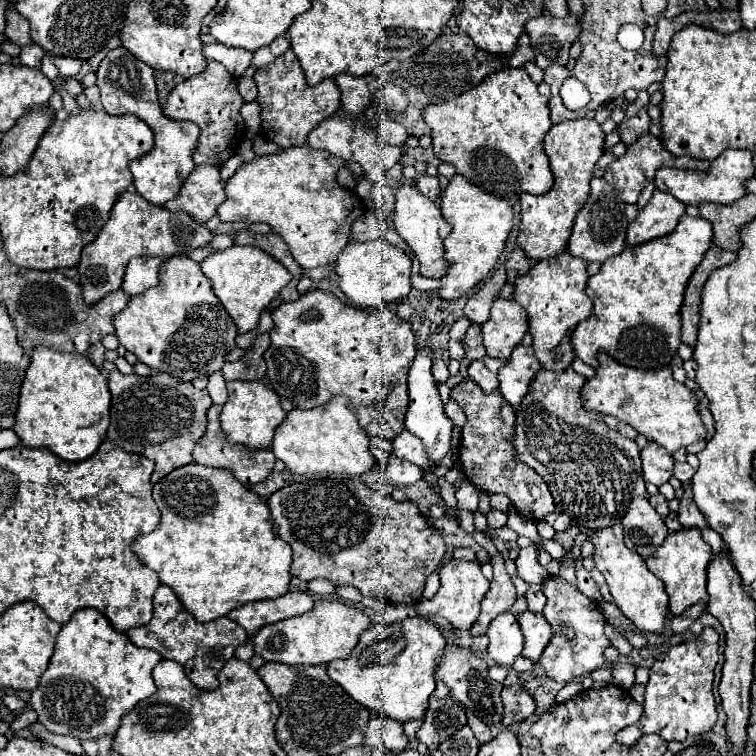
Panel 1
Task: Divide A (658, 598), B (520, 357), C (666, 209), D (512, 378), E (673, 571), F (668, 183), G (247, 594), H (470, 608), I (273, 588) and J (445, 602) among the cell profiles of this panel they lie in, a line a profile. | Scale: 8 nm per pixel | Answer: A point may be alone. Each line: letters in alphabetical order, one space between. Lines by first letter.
A
B D
C
E
F
G I
H J

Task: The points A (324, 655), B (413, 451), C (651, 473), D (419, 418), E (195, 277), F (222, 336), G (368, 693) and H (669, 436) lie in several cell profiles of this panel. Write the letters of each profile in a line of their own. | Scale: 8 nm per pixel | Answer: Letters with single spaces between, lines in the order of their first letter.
A
B
C
D
E F
G
H

